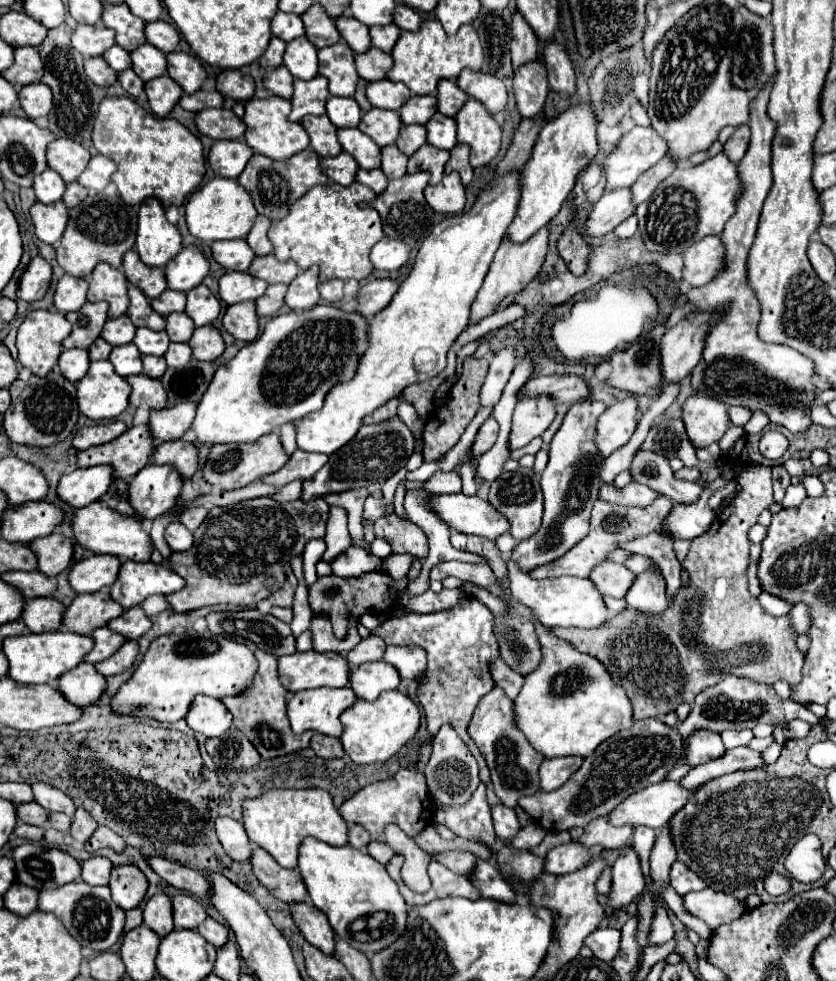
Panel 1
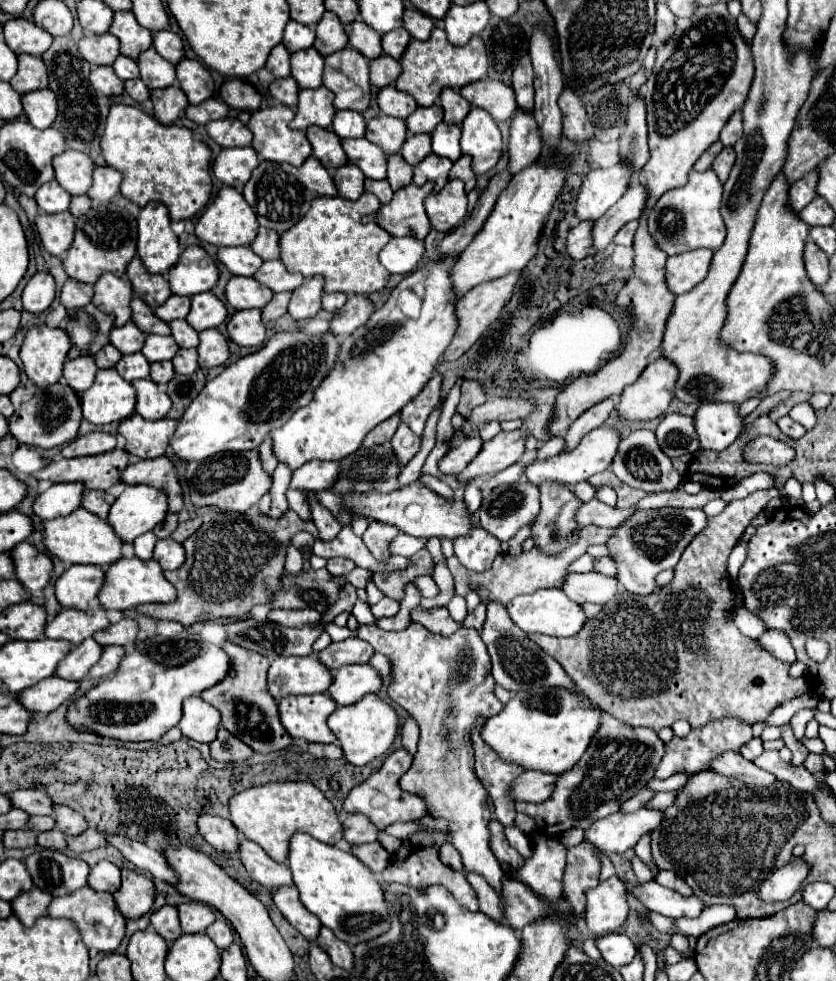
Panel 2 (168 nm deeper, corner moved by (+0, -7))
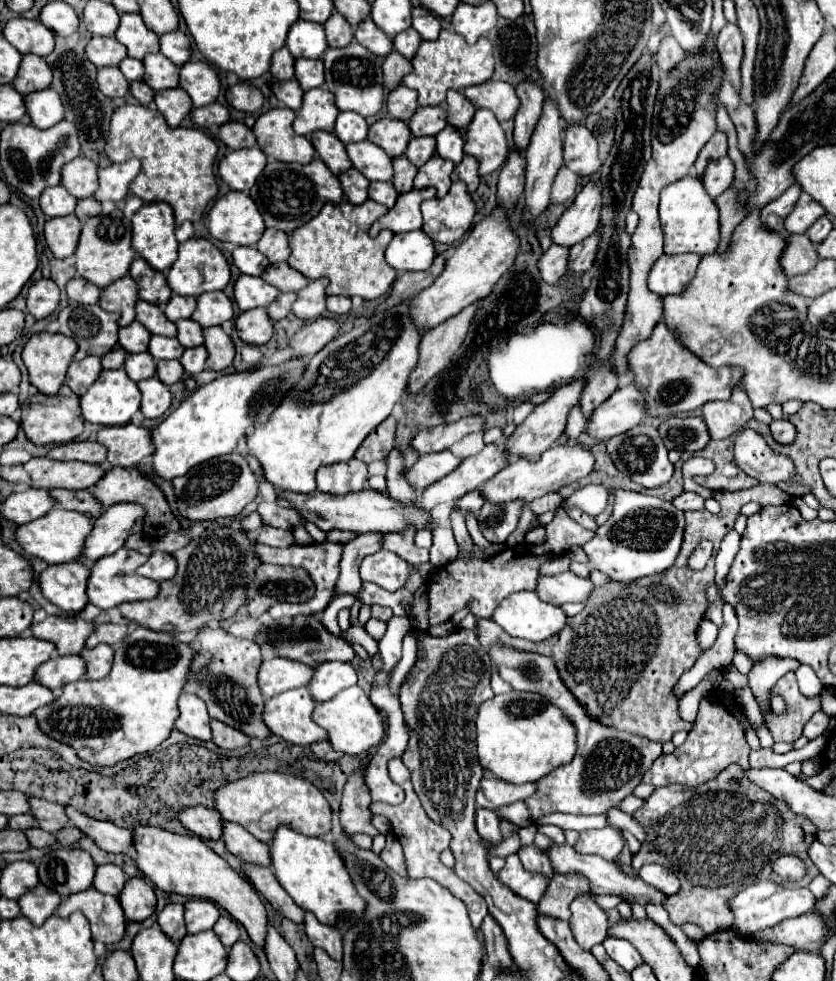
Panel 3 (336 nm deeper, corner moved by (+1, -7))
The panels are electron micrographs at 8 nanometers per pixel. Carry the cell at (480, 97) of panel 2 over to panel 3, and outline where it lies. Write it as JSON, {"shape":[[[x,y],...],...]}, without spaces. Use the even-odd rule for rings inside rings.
{"shape":[[[483,82],[477,86],[469,86],[463,92],[475,108],[487,108],[495,114],[499,122],[511,120],[519,108],[519,98],[515,88],[507,82]]]}

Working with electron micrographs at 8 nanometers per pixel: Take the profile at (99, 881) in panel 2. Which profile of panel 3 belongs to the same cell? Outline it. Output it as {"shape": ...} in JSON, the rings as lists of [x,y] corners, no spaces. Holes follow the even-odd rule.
{"shape":[[[117,864],[97,866],[95,878],[93,878],[93,886],[99,892],[111,894],[111,896],[119,896],[119,892],[123,890],[123,884],[125,884],[125,874]]]}

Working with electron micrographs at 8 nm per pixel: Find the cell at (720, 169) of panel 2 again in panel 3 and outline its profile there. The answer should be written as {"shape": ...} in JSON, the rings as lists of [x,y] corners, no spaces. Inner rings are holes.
{"shape":[[[723,156],[715,162],[711,162],[703,174],[703,184],[709,192],[709,196],[717,198],[719,194],[723,194],[731,184],[733,184],[733,162],[729,156]]]}

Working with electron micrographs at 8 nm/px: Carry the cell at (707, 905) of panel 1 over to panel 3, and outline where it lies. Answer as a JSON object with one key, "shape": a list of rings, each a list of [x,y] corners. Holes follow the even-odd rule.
{"shape":[[[569,844],[565,846],[557,846],[551,848],[551,852],[547,852],[549,860],[551,860],[551,866],[553,866],[553,872],[557,874],[583,874],[585,878],[589,878],[591,882],[591,890],[595,894],[615,894],[627,902],[637,902],[641,906],[647,906],[647,904],[657,904],[657,906],[663,906],[665,902],[665,894],[659,892],[657,888],[653,888],[651,884],[645,884],[639,876],[627,876],[619,862],[611,862],[611,860],[605,860],[601,856],[593,856],[593,854],[579,854],[575,852],[575,848],[571,848]]]}

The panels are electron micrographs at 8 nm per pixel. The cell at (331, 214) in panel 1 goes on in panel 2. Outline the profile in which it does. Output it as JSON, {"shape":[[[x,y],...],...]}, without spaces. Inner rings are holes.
{"shape":[[[364,192],[360,200],[316,198],[308,214],[292,226],[288,232],[280,234],[280,260],[288,272],[300,272],[304,278],[316,274],[324,276],[324,292],[344,292],[344,294],[372,294],[386,286],[390,272],[380,264],[378,252],[388,244],[390,236],[374,220],[374,212],[380,210],[380,200]]]}

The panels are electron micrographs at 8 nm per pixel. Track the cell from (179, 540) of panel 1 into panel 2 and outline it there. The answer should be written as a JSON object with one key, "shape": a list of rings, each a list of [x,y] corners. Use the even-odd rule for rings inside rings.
{"shape":[[[164,538],[156,542],[154,560],[162,566],[162,570],[176,570],[184,564],[184,548],[172,538]]]}

